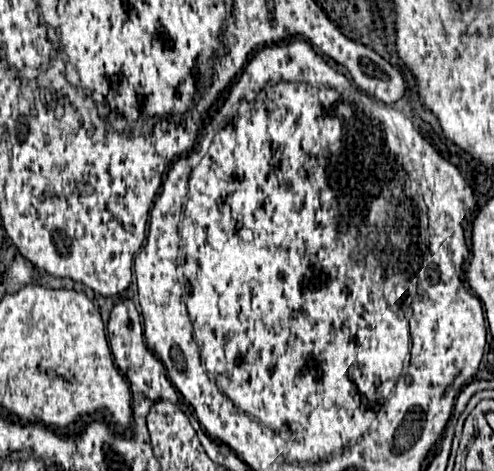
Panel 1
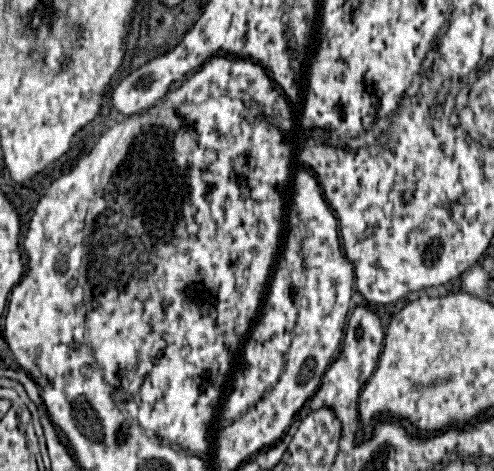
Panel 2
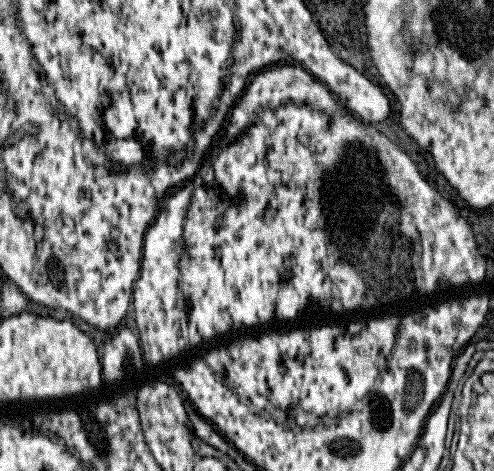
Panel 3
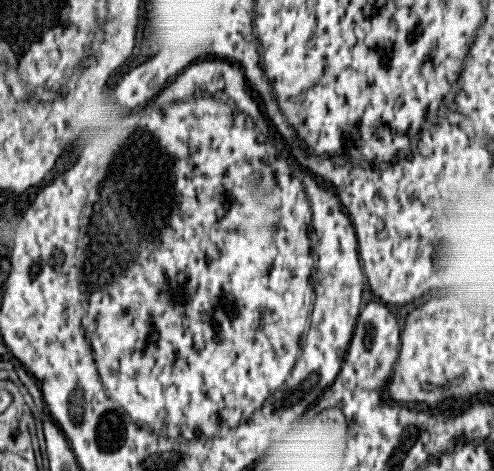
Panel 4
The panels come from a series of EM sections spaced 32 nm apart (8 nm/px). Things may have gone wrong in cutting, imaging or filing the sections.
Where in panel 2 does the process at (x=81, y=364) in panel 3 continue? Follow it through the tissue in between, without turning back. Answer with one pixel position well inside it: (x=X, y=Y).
(x=446, y=359)

